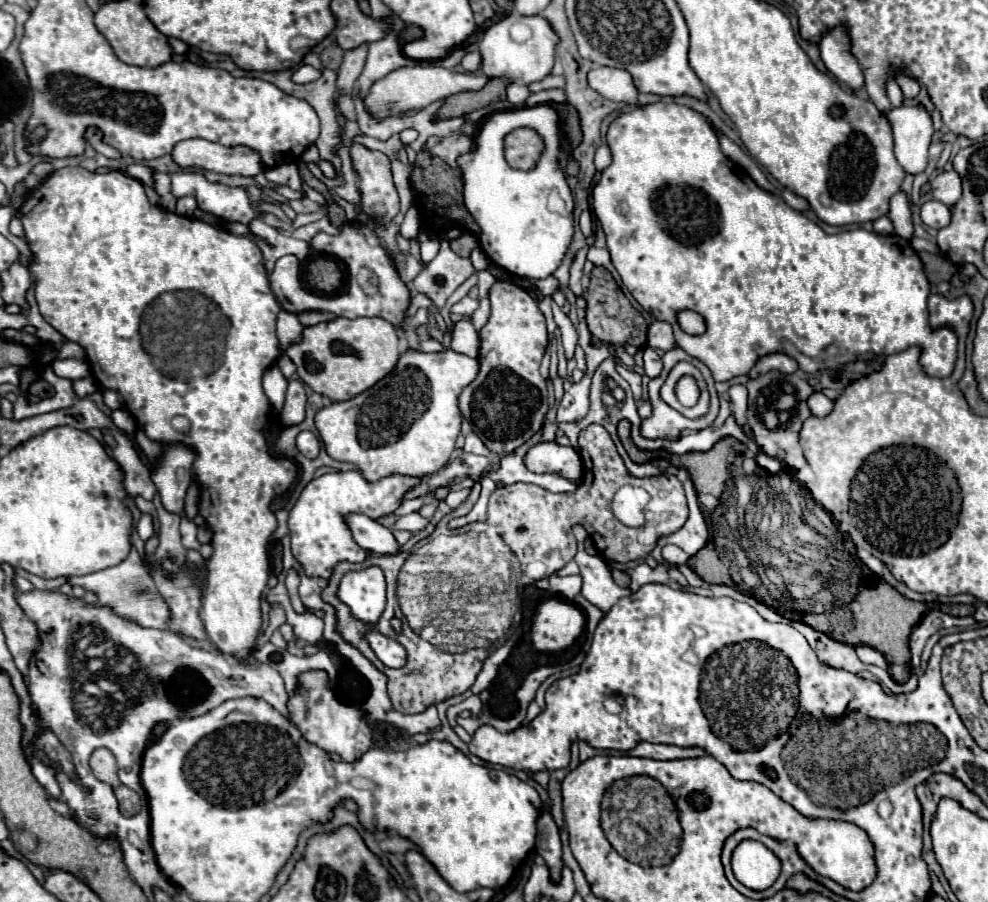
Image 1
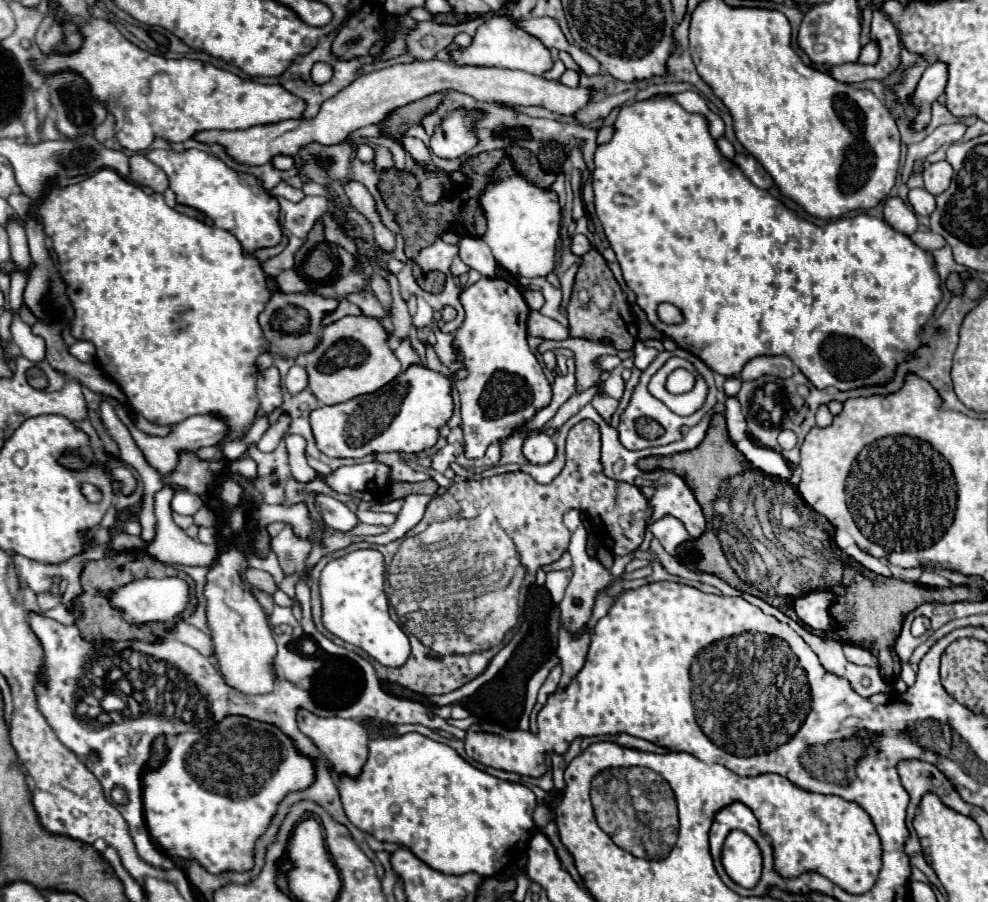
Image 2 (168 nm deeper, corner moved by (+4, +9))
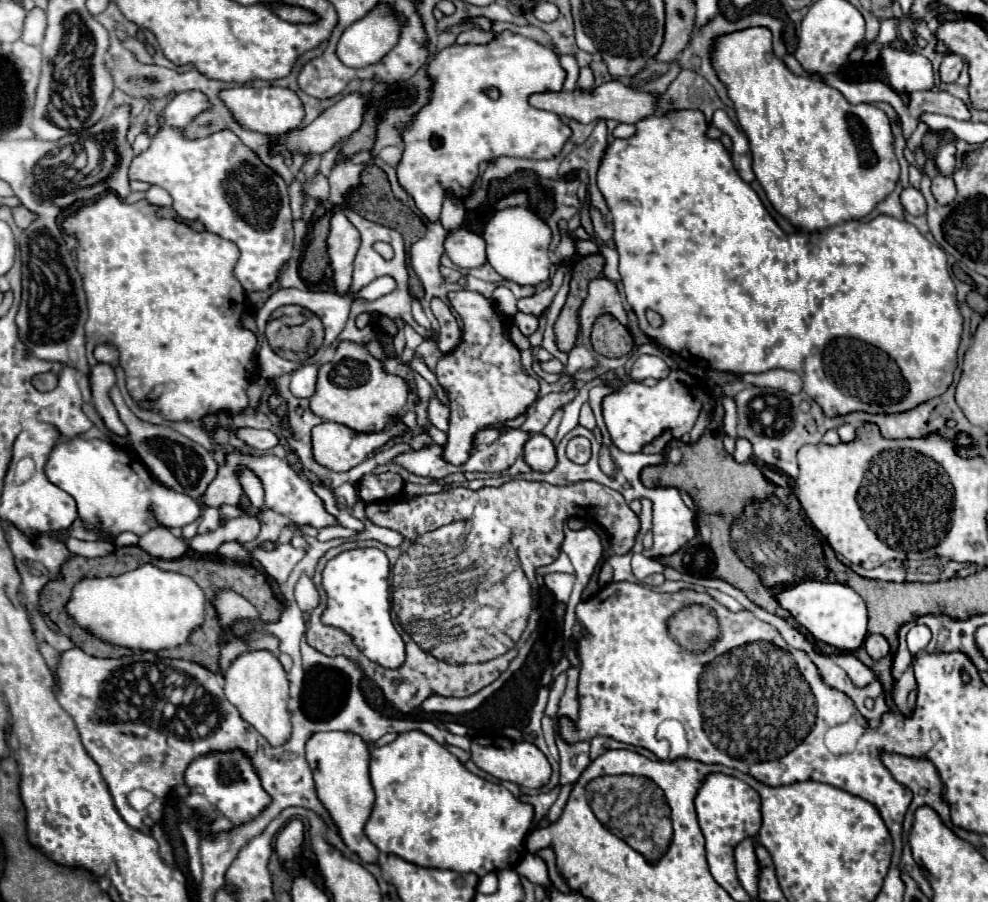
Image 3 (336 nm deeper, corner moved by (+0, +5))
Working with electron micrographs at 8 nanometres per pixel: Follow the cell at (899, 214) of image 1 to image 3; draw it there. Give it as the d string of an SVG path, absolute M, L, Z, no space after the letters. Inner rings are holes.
M952 53L946 55L940 65L940 79L946 83L954 83L958 79L962 67L964 67L964 61L960 55L952 55Z

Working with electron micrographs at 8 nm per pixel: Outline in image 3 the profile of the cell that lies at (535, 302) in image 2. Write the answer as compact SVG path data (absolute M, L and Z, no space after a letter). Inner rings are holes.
M562 265L562 267L556 271L556 275L552 277L550 287L548 287L548 289L544 289L542 293L536 293L536 295L528 297L528 299L520 299L520 301L518 301L518 309L520 309L522 313L540 315L540 313L542 313L542 311L552 303L552 299L554 299L556 291L558 291L558 289L560 289L560 285L562 285L562 275L564 275L568 269L570 269L568 265Z

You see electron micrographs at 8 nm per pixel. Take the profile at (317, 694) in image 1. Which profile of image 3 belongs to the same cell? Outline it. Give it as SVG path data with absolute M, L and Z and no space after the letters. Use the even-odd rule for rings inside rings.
M342 731L316 733L306 743L306 759L314 773L318 799L332 815L332 821L336 823L338 833L346 843L346 847L354 851L364 863L378 863L378 849L364 835L364 825L374 805L374 789L368 777L368 761L370 761L368 745L362 741L362 737L354 733Z

